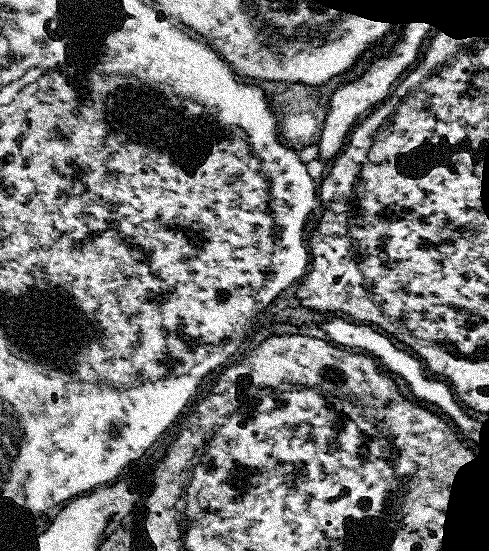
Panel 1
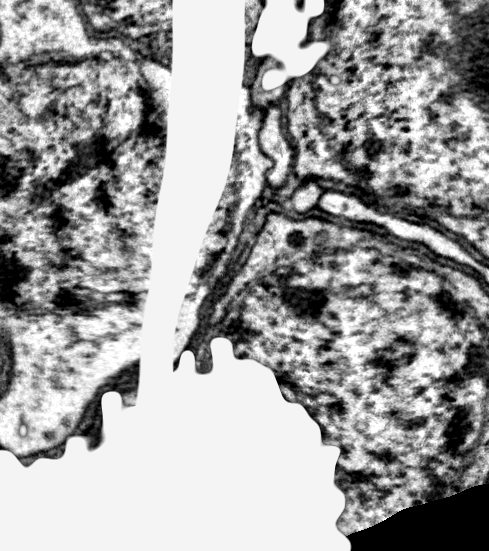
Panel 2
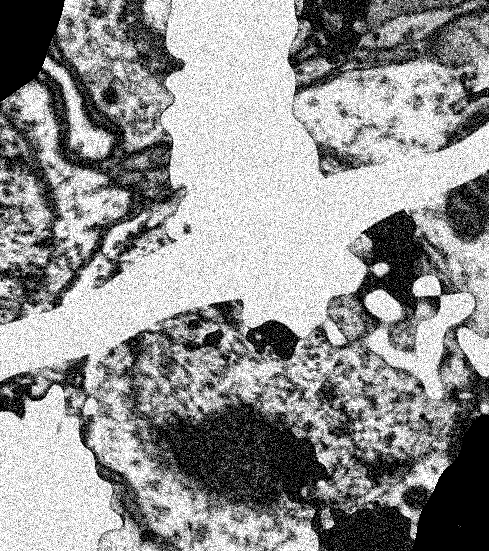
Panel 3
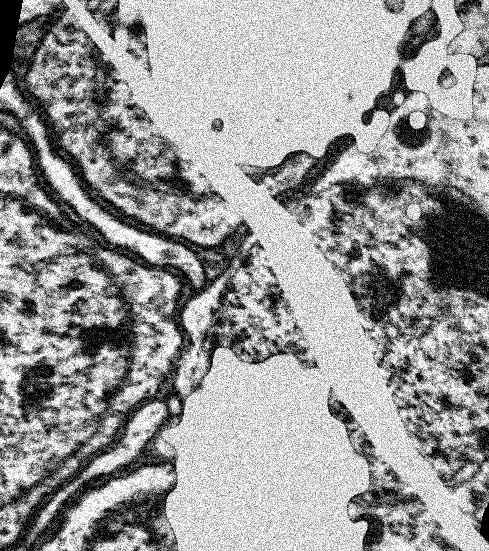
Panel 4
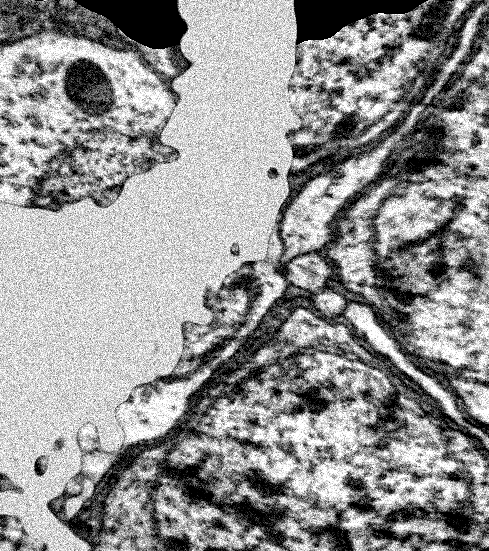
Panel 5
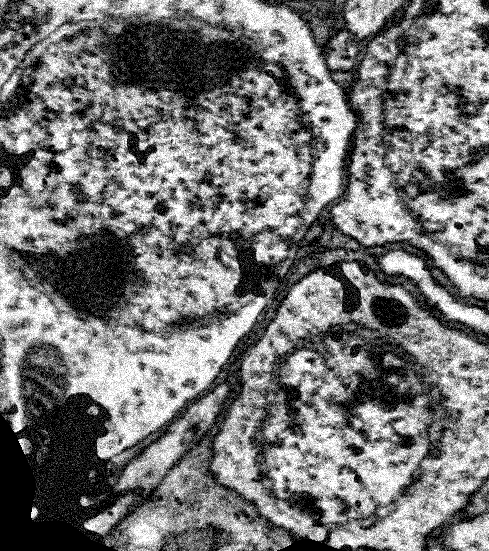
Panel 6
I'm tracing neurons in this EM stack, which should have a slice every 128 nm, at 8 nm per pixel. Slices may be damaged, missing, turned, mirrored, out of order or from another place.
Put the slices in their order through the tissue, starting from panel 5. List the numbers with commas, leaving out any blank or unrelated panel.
5, 2, 4, 1, 6, 3

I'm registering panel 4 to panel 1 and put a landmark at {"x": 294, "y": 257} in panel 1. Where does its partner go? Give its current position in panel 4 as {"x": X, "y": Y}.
{"x": 187, "y": 317}

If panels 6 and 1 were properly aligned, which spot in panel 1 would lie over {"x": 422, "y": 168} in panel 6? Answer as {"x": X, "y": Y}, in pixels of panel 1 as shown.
{"x": 389, "y": 260}

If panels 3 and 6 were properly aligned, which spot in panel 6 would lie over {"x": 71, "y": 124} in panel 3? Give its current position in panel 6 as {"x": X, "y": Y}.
{"x": 425, "y": 281}

